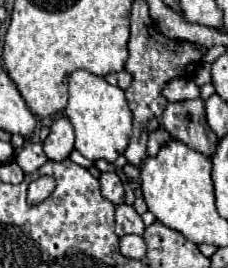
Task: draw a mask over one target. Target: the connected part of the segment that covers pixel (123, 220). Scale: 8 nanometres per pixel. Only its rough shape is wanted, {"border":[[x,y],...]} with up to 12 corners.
{"border":[[132,205],[116,207],[116,235],[144,235],[144,223]]}

